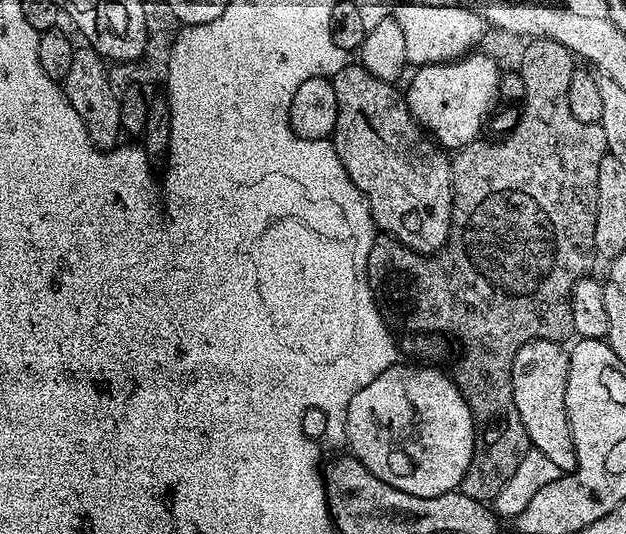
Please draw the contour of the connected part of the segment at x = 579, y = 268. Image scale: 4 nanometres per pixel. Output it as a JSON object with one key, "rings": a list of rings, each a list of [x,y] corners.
{"rings":[[[530,39],[521,56],[519,71],[525,79],[525,98],[521,110],[521,117],[515,126],[515,130],[504,138],[478,138],[472,140],[465,148],[456,149],[452,157],[453,166],[453,221],[449,231],[449,240],[440,252],[432,256],[424,256],[410,248],[405,248],[394,236],[378,235],[371,246],[371,254],[367,258],[367,274],[369,285],[378,305],[383,306],[384,311],[390,317],[402,320],[411,331],[416,334],[438,334],[437,332],[454,332],[461,343],[461,361],[457,369],[452,369],[451,377],[457,383],[457,388],[463,394],[463,398],[473,411],[473,423],[477,426],[477,441],[473,447],[471,466],[467,466],[467,474],[463,474],[460,491],[467,494],[467,498],[492,502],[507,486],[511,474],[519,470],[519,462],[529,452],[531,447],[529,435],[519,418],[519,410],[515,410],[515,398],[507,400],[507,394],[513,394],[511,374],[515,354],[527,342],[532,340],[550,339],[553,332],[573,332],[573,318],[571,316],[571,297],[573,287],[579,281],[586,279],[589,263],[595,260],[593,239],[595,238],[595,222],[597,221],[597,191],[599,190],[599,162],[607,155],[607,138],[603,134],[600,124],[588,124],[579,122],[575,114],[571,114],[571,106],[567,106],[567,89],[571,86],[571,74],[575,70],[575,57],[572,52],[554,40]]]}

